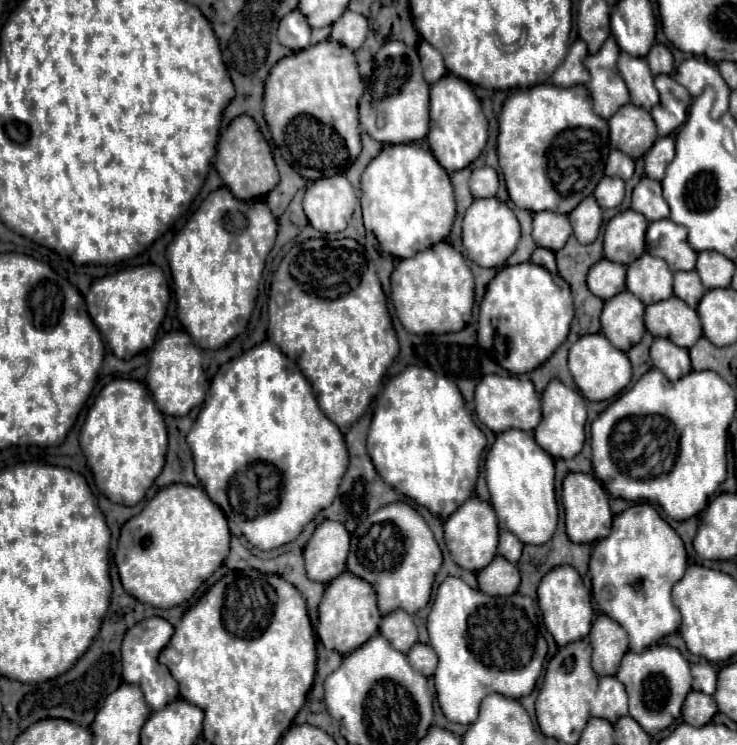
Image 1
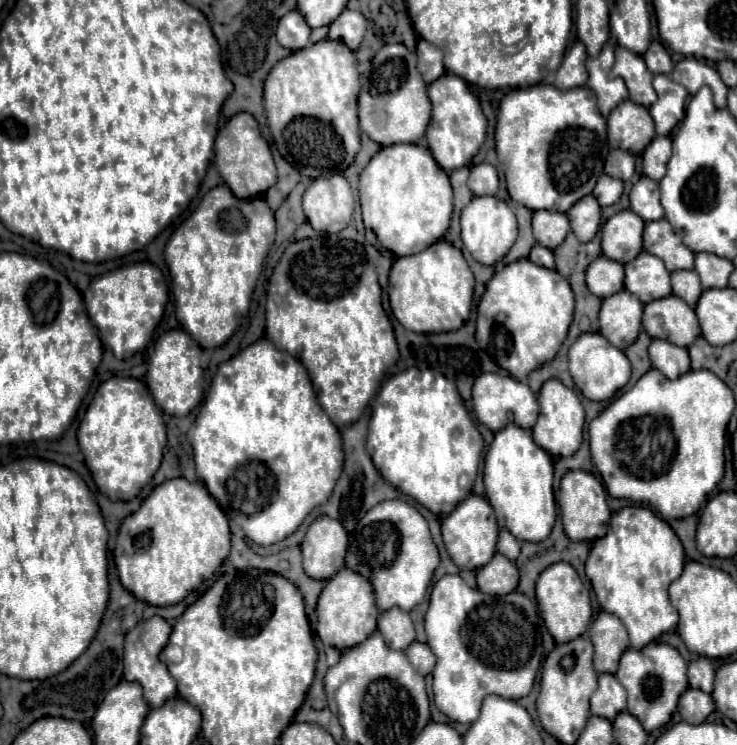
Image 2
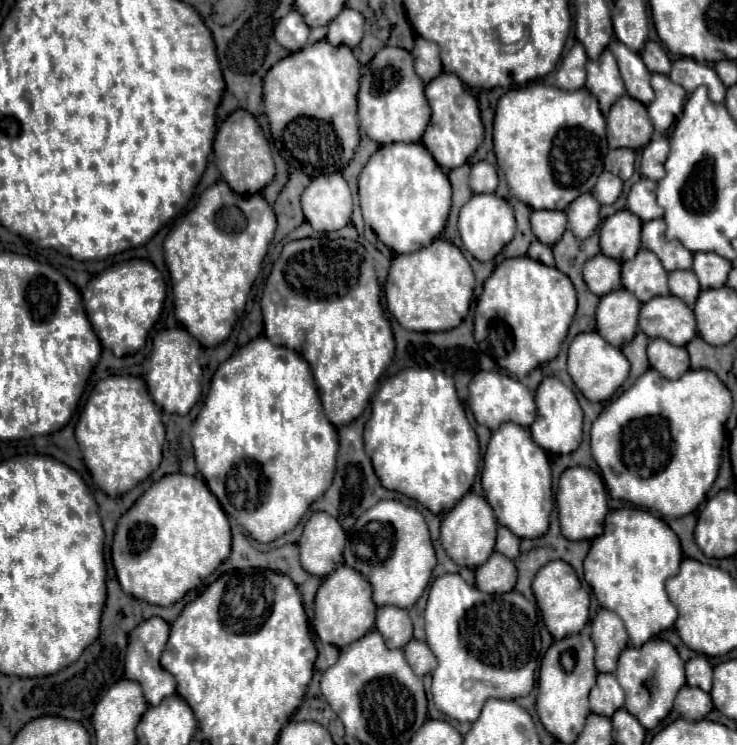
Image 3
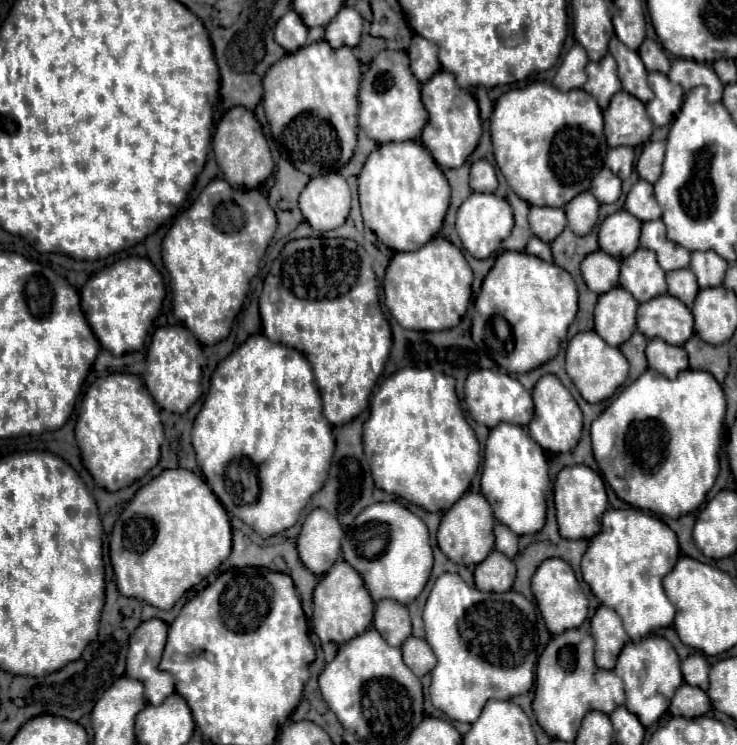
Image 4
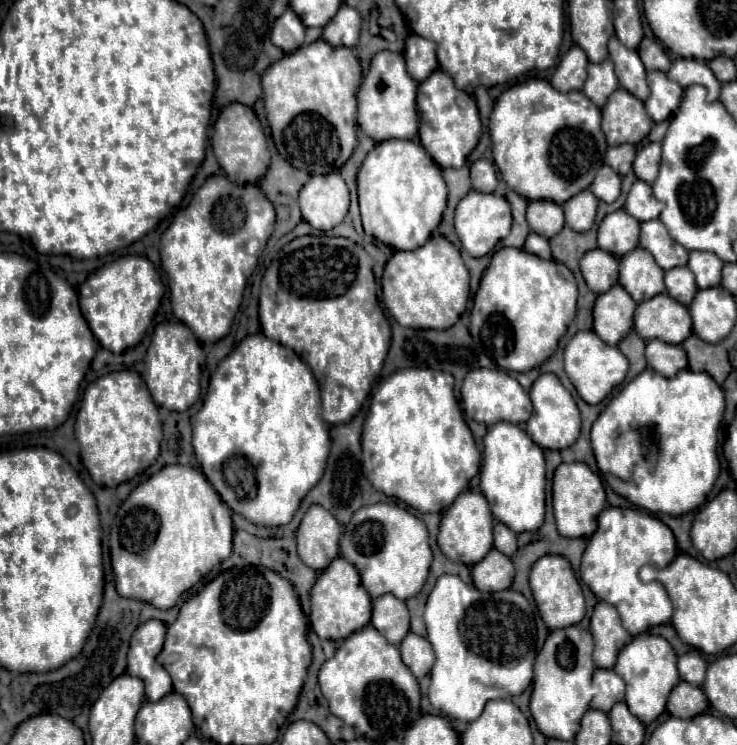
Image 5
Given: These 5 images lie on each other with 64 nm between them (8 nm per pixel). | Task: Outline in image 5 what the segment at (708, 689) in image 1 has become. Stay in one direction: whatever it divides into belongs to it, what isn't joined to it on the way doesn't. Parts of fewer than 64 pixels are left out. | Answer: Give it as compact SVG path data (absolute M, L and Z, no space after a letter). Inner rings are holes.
M688 652L682 658L678 658L678 672L680 678L692 686L702 686L706 678L706 660L698 652Z

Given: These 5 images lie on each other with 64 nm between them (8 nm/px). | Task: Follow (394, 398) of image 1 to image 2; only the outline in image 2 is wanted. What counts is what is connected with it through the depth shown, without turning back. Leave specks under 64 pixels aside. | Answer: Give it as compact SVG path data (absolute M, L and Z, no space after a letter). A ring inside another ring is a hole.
M408 368L392 376L372 400L372 418L368 424L366 448L376 470L386 482L390 482L402 494L412 496L430 512L446 516L472 492L478 474L480 454L484 448L484 438L476 430L470 414L466 412L464 402L452 380L432 370Z

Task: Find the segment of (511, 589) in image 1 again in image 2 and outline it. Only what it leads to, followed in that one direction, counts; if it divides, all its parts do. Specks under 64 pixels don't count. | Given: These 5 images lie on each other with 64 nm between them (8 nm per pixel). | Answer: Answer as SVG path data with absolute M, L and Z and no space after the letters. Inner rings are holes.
M494 554L494 558L480 570L476 570L478 590L492 596L504 596L518 586L518 568L506 556Z

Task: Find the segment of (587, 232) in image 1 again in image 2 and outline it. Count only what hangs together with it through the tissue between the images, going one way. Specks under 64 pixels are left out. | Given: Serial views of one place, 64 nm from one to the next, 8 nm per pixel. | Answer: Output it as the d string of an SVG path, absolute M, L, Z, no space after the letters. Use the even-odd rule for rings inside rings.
M584 196L584 200L574 204L566 214L572 224L572 232L580 242L588 242L596 236L600 228L600 204L596 204L594 196Z

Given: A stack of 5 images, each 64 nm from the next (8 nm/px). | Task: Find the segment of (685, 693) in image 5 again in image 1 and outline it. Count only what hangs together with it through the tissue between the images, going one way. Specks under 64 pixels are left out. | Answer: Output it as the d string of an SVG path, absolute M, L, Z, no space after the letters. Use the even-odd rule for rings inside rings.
M690 692L682 706L682 718L692 726L708 724L716 712L716 700L704 692Z

